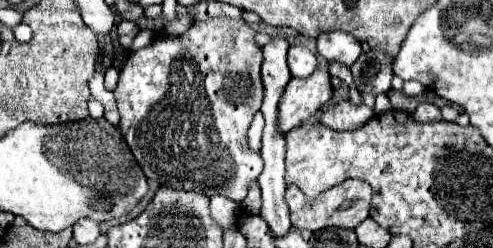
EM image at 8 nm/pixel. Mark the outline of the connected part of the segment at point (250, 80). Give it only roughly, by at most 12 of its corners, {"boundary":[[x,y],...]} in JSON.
{"boundary":[[244,20],[128,56],[118,128],[148,180],[246,198],[264,96]]}

